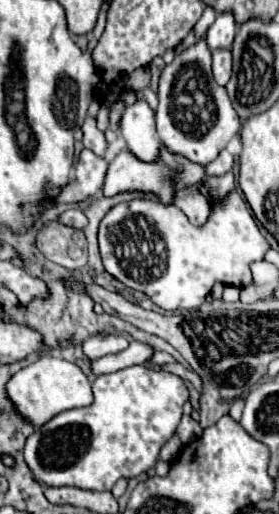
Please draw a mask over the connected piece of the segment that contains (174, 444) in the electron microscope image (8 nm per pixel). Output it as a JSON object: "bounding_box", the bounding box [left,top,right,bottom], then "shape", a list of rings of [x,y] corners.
{"bounding_box":[159,435,181,463],"shape":[[[173,435],[173,437],[163,445],[163,449],[161,449],[161,453],[159,453],[159,461],[171,463],[171,461],[177,457],[177,449],[179,449],[179,447],[181,447],[181,441],[179,441],[177,435]]]}

